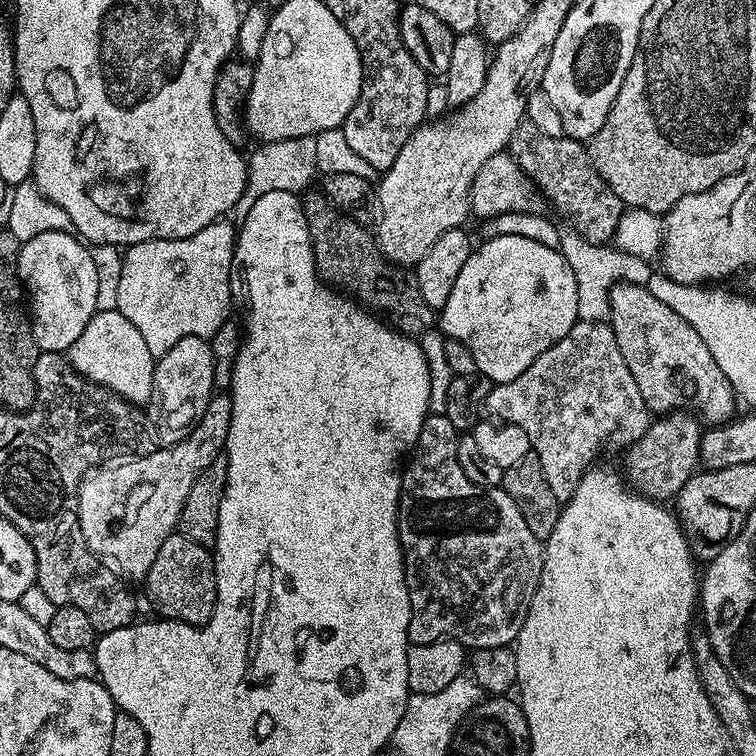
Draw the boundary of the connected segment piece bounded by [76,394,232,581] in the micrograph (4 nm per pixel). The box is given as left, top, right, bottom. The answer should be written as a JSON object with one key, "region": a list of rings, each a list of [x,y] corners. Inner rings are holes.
{"region":[[[213,395],[202,418],[192,427],[185,440],[157,447],[149,456],[128,458],[111,466],[97,467],[91,474],[85,475],[76,502],[76,509],[80,515],[80,529],[93,552],[114,566],[121,577],[129,581],[143,581],[147,577],[150,566],[154,566],[154,558],[158,558],[162,542],[166,542],[166,538],[177,531],[182,506],[186,506],[186,497],[190,494],[190,486],[194,486],[202,470],[206,470],[206,466],[210,466],[210,462],[214,462],[214,458],[218,458],[224,452],[224,443],[230,434],[231,417],[231,395]]]}

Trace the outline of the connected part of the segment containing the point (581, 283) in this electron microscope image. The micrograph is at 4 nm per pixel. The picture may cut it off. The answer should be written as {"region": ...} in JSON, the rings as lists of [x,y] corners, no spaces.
{"region":[[[566,230],[560,235],[559,249],[569,263],[578,285],[578,312],[581,320],[607,323],[611,319],[610,290],[620,283],[645,285],[648,282],[650,274],[647,259],[628,255],[613,245],[594,245],[577,232]]]}

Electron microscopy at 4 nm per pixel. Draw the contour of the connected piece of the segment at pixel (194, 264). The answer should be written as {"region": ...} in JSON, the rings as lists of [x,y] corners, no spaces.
{"region":[[[221,218],[184,239],[152,239],[125,249],[118,282],[117,311],[141,331],[153,356],[158,358],[182,338],[202,337],[210,340],[221,330],[234,304],[231,270],[237,239],[238,230],[234,222]]]}

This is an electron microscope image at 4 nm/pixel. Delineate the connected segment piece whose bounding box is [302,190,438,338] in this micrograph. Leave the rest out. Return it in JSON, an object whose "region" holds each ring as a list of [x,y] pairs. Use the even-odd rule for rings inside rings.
{"region":[[[308,190],[303,193],[302,203],[306,226],[310,230],[310,242],[316,259],[316,270],[320,274],[320,279],[337,289],[343,290],[347,295],[363,304],[365,308],[383,314],[387,323],[391,324],[396,331],[403,332],[406,336],[420,338],[424,332],[432,330],[437,323],[438,316],[433,308],[426,306],[426,298],[422,298],[422,290],[418,290],[418,278],[415,271],[384,259],[377,245],[375,235],[365,225],[338,211],[326,199],[323,191],[312,191]]]}

